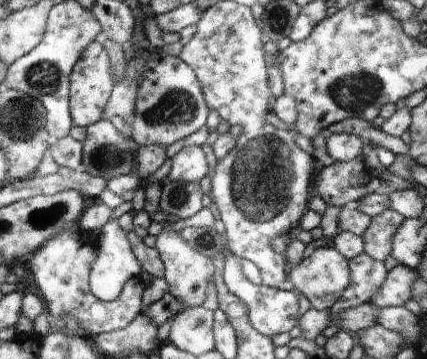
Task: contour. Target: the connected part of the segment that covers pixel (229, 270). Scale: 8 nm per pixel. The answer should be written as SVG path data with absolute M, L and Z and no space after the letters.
M229 255L224 259L224 282L237 297L241 298L245 305L248 305L248 317L251 319L252 325L266 336L273 337L277 333L285 333L291 331L293 327L298 325L297 315L299 315L299 297L295 291L285 291L271 286L255 285L251 283L243 275L241 265L239 265L241 257L239 255Z

